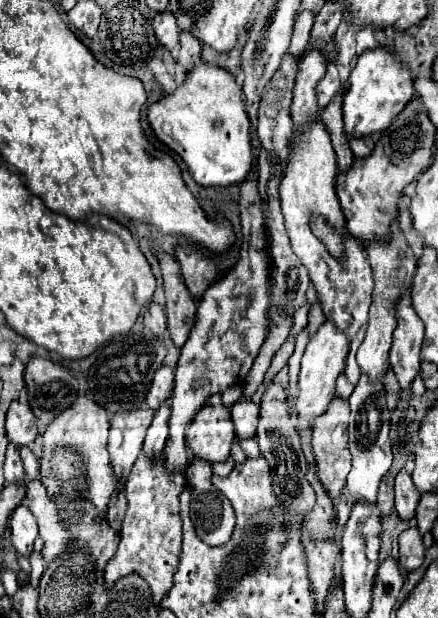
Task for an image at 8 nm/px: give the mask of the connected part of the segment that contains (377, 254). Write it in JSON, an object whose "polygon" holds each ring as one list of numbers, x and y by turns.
{"polygon":[[398,222,392,224,392,240,382,244,382,242,370,242,366,246,366,254,368,254,368,260,372,264,372,272,374,272,374,294,372,294,372,306,370,306,370,320,368,320,368,332,366,332,366,338,362,342,362,346,358,348,358,366,362,370,362,374,366,374,370,380,382,380,388,372,388,352,390,352,390,342,392,342,392,332,396,328,396,312,394,312,394,306,396,302,400,300,400,296,412,286,412,276,416,272,416,256,410,252,408,244,406,244,406,238,398,226]]}

